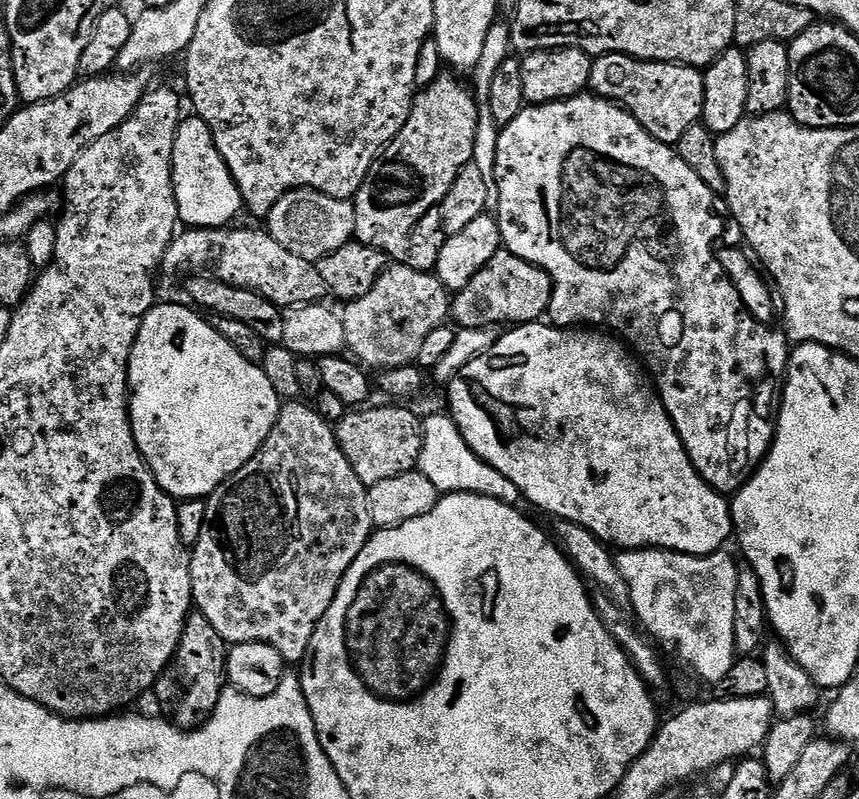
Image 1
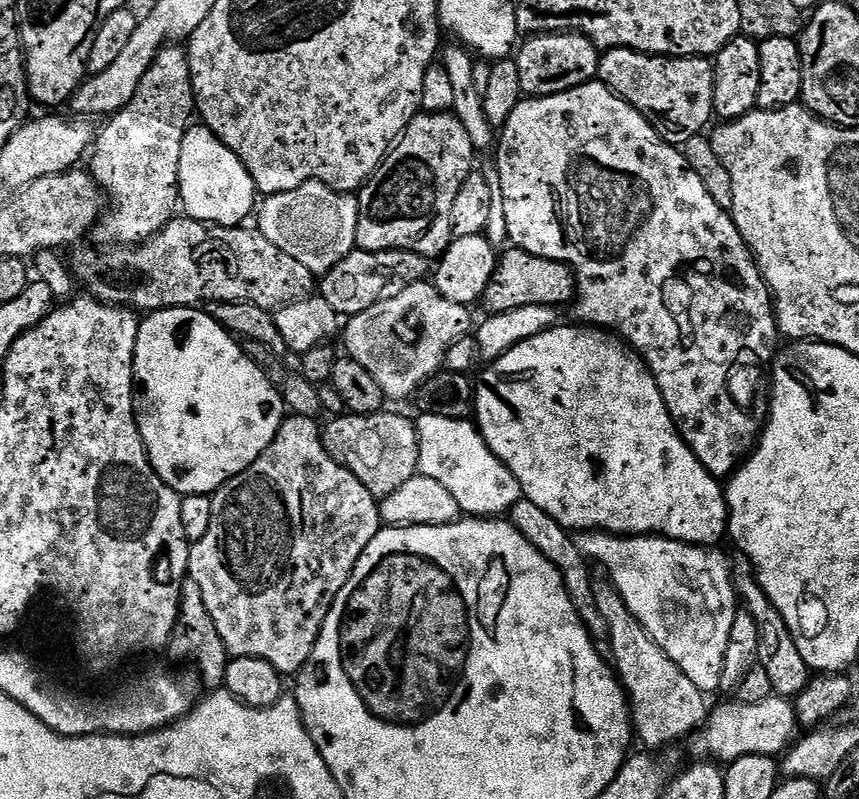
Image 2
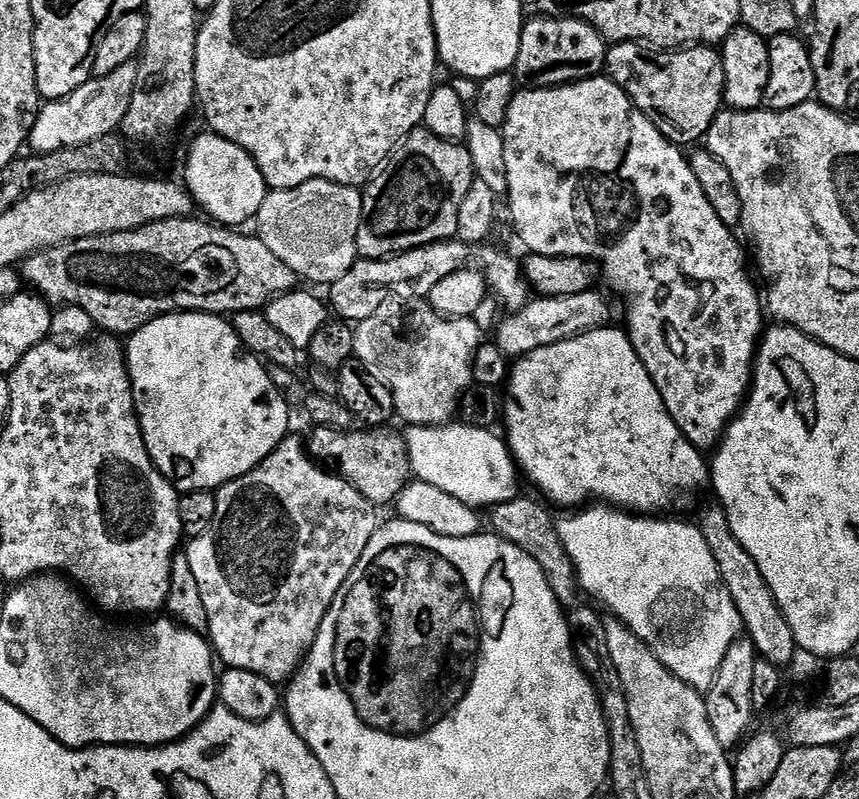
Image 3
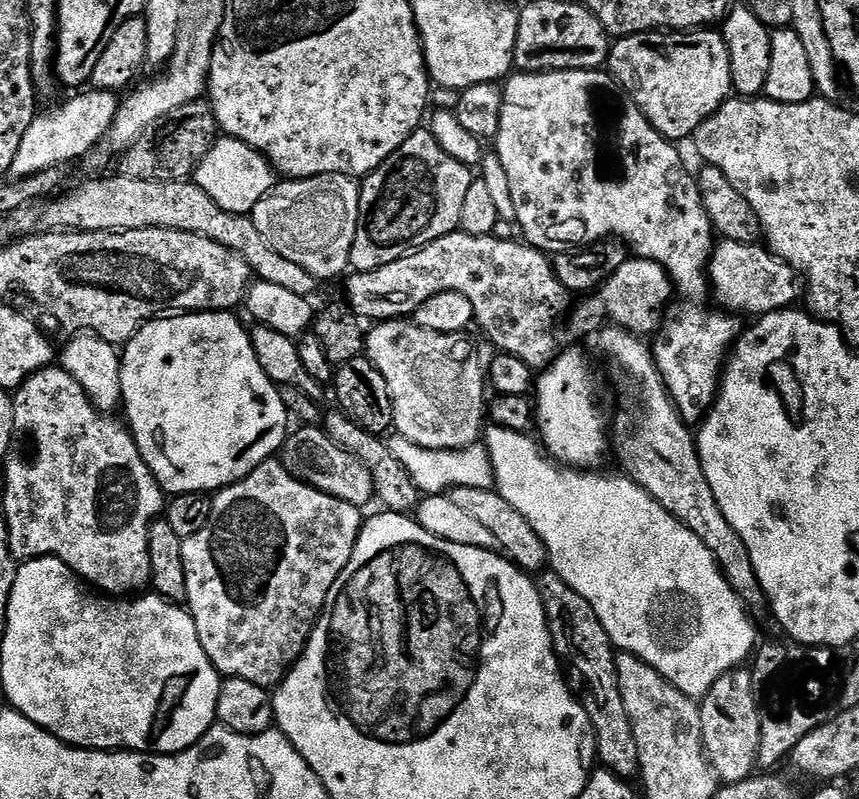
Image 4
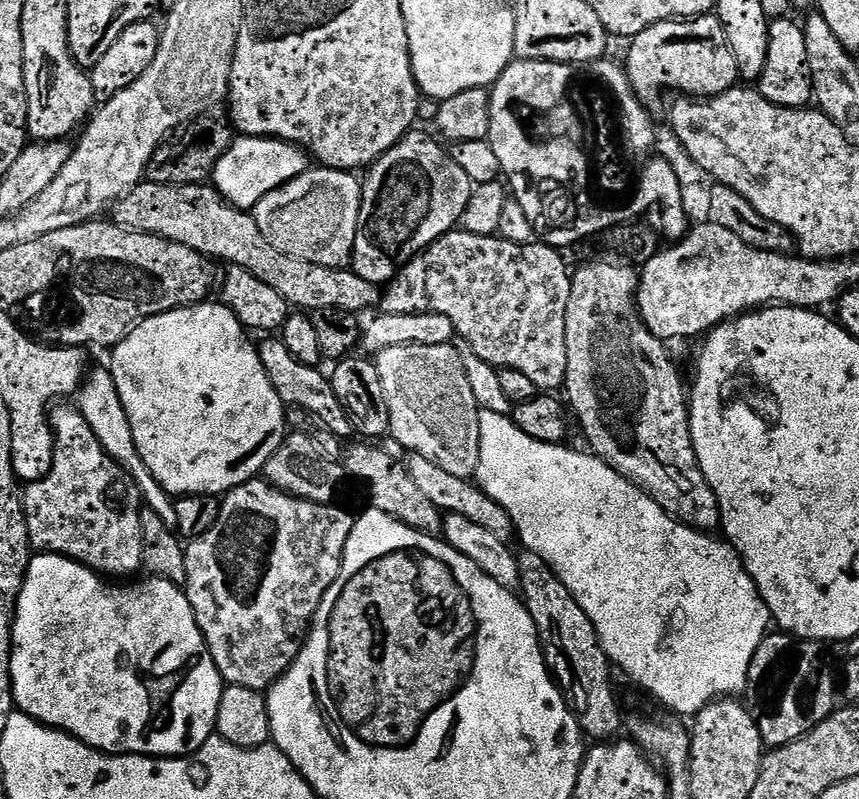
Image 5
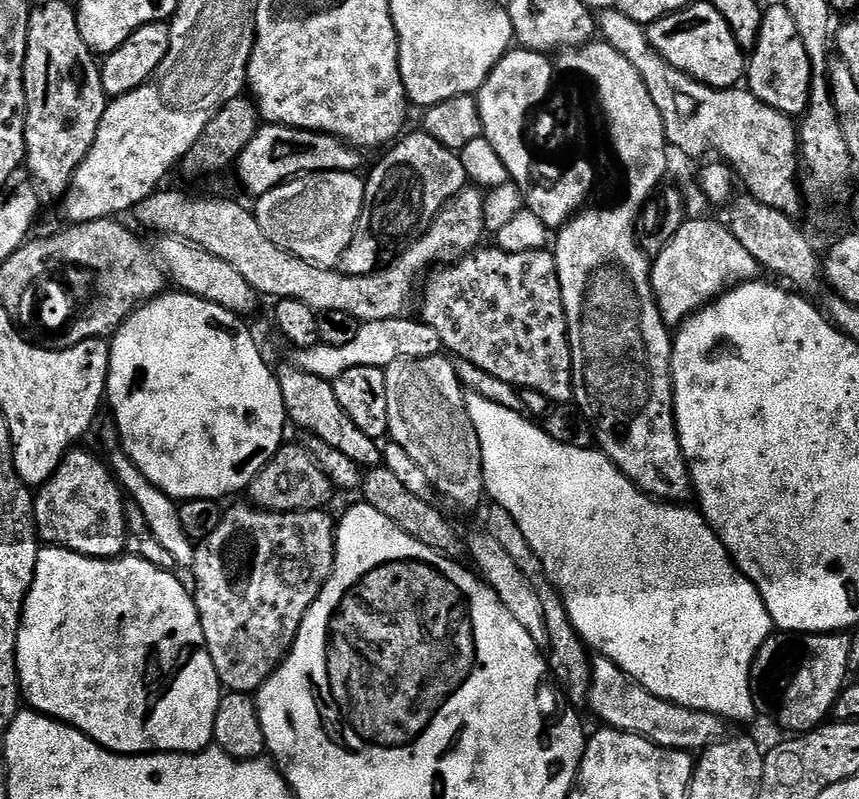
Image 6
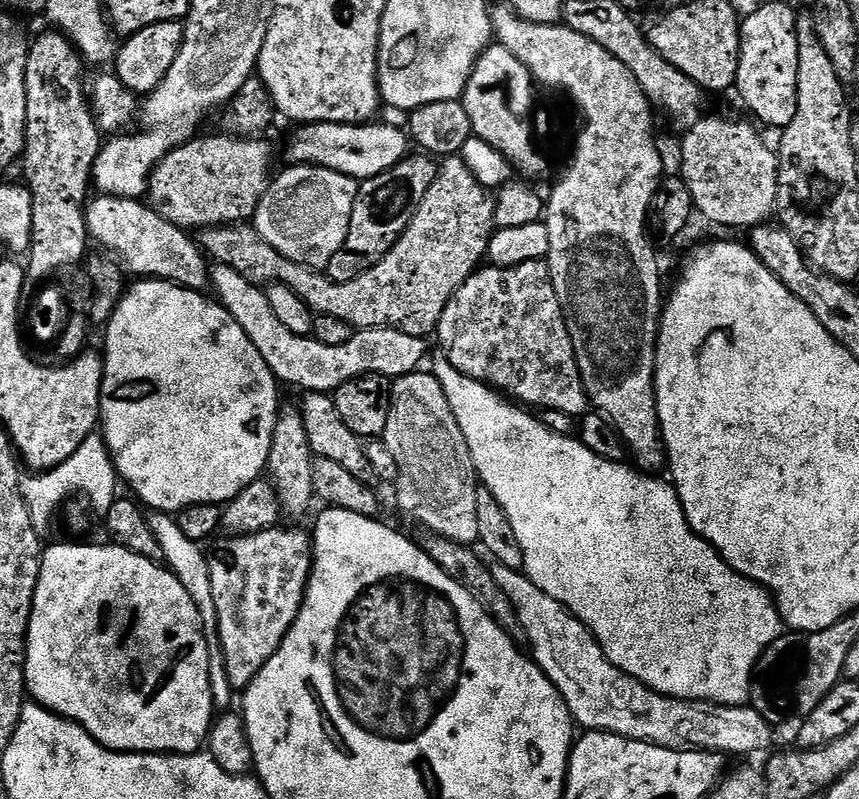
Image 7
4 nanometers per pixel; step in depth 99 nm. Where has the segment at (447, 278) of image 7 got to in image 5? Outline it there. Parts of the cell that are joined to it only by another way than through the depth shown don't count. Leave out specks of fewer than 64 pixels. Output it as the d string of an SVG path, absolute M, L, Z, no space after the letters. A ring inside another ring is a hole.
M141 182L111 205L111 212L111 219L122 228L190 246L213 261L224 260L225 265L242 266L242 270L254 274L254 278L266 282L266 286L274 286L274 290L278 290L278 294L282 294L282 298L286 298L296 310L313 313L337 308L364 314L367 308L375 304L377 307L382 300L382 292L377 285L358 278L358 274L351 270L302 262L302 258L290 258L290 254L274 250L274 246L266 242L262 230L258 230L255 215L229 204L215 187L207 183L179 185Z

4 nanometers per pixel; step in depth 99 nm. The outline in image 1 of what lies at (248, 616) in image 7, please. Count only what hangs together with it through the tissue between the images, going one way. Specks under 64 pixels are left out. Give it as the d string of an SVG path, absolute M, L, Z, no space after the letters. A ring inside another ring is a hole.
M288 402L281 403L278 418L274 422L266 442L262 442L258 454L254 454L254 458L250 458L250 462L246 462L246 466L242 466L242 470L238 470L229 480L218 485L211 496L207 497L206 526L202 526L202 538L198 538L198 542L194 546L194 555L190 560L192 565L192 598L195 607L203 616L210 618L214 630L218 630L218 634L222 634L224 641L230 646L234 644L269 644L274 646L274 650L278 650L278 654L282 654L284 663L288 666L299 665L307 657L308 647L314 638L314 630L318 626L318 622L322 622L326 610L330 610L330 602L334 602L334 598L338 594L338 586L342 582L346 570L350 570L354 558L358 558L358 554L362 554L362 546L366 546L366 542L372 537L374 531L368 509L368 488L360 481L358 474L354 474L350 462L346 462L346 454L342 454L342 450L338 446L333 425L329 421L323 420L311 403L300 403L295 405L295 407L297 406L296 413L289 420L288 415L291 414L293 405Z

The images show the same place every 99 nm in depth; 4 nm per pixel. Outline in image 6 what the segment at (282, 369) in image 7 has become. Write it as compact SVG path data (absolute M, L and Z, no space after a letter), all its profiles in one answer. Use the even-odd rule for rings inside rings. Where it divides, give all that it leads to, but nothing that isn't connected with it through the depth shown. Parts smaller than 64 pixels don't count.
M419 318L408 319L361 323L357 336L347 346L326 346L319 343L312 348L301 348L295 353L294 363L297 368L306 370L306 374L333 381L354 366L374 366L386 370L399 360L417 360L441 355L442 345L438 330L434 330L434 326Z

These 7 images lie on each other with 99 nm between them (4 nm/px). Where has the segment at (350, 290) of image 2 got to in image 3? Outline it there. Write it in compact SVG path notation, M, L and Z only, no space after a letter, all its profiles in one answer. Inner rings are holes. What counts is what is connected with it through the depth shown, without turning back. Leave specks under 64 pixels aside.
M459 239L442 240L438 244L427 244L421 248L412 248L409 252L401 252L395 256L389 256L386 260L365 260L357 259L354 266L350 266L350 270L346 270L346 274L342 274L342 278L338 278L330 285L332 292L332 300L330 299L330 308L333 313L341 320L349 322L359 322L370 318L370 314L374 314L380 309L381 297L376 297L376 291L381 288L384 292L396 292L392 294L400 294L403 288L409 288L411 295L416 298L427 298L434 290L434 286L438 286L438 282L442 282L444 278L450 274L454 274L460 268L465 267L469 263L468 252L469 245L461 242Z

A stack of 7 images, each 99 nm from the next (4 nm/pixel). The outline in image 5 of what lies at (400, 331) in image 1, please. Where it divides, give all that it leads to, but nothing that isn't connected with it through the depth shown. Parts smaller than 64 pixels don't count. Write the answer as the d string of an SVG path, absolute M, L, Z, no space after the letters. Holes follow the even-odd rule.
M452 344L438 346L390 346L375 357L382 390L386 390L386 406L390 406L390 436L409 453L428 458L456 478L471 481L480 465L480 413L482 405L476 401L476 388L464 369L464 360Z

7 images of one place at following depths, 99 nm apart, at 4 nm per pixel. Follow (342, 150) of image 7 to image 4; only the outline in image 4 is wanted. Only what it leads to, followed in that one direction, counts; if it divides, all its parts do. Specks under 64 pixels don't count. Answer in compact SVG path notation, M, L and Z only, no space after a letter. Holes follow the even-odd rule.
M220 138L197 166L194 182L206 190L206 194L210 194L210 198L214 198L222 210L247 216L254 210L254 206L258 206L261 198L276 187L278 176L261 152L254 151L241 140Z

